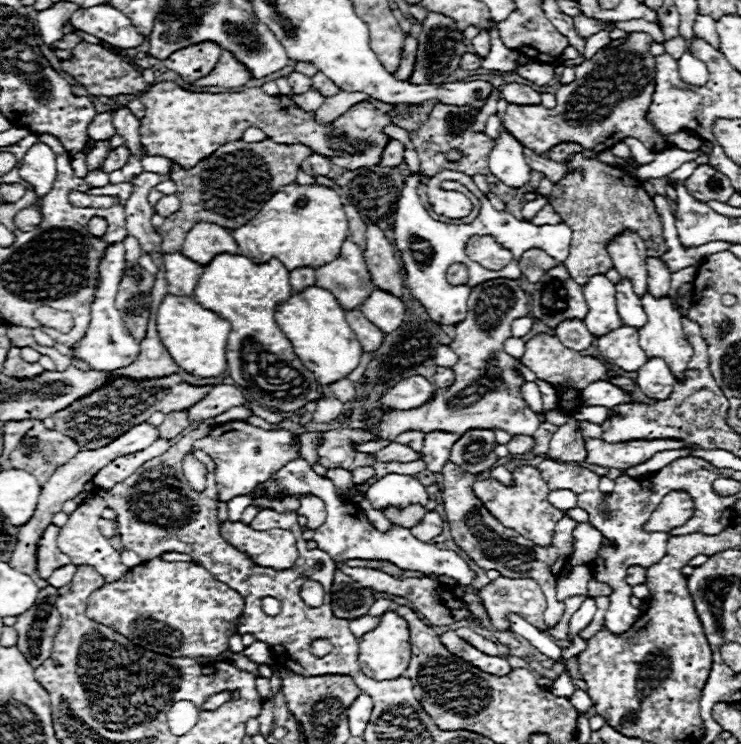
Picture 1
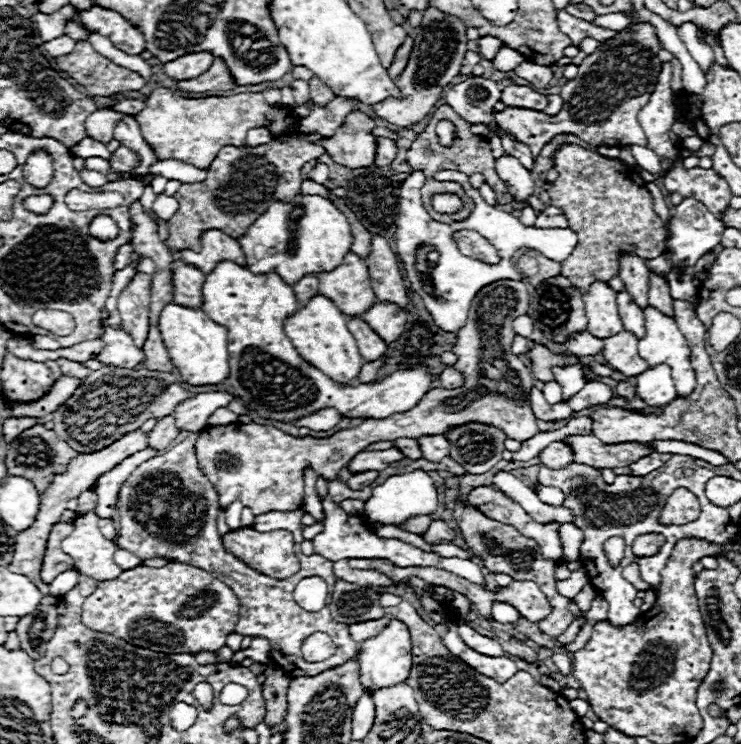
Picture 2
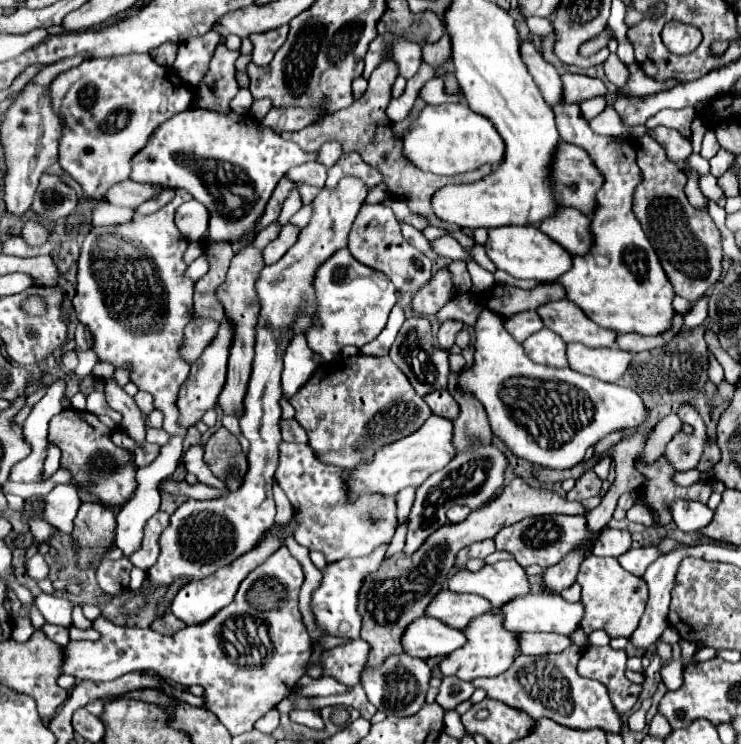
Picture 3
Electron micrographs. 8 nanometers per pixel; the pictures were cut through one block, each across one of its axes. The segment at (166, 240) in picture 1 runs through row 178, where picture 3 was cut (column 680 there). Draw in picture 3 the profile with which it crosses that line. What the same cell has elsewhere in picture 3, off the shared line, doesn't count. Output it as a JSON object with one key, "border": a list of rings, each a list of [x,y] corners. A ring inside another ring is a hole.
{"border":[[[650,136],[640,138],[638,166],[644,174],[642,184],[636,188],[634,214],[638,216],[650,244],[660,254],[662,268],[666,270],[674,292],[688,302],[698,300],[722,274],[722,238],[710,218],[708,210],[694,208],[684,192],[686,174],[676,162],[668,160],[664,148]]]}

